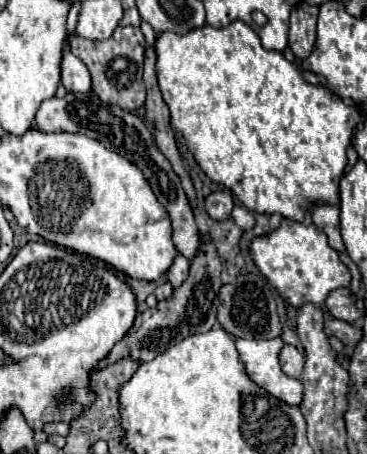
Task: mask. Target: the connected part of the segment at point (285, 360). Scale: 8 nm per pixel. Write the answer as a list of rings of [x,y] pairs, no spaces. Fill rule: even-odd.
[[[284,345],[280,353],[280,365],[288,377],[300,379],[304,369],[304,353],[300,353],[294,345]]]

